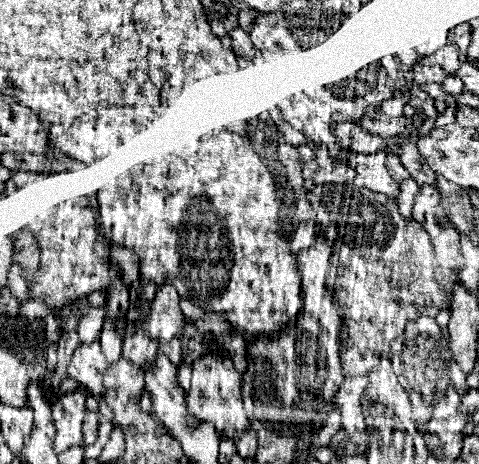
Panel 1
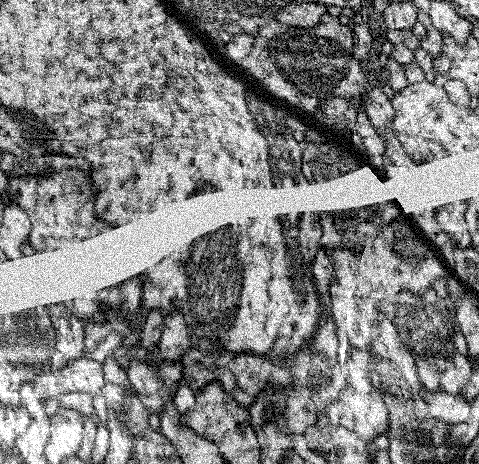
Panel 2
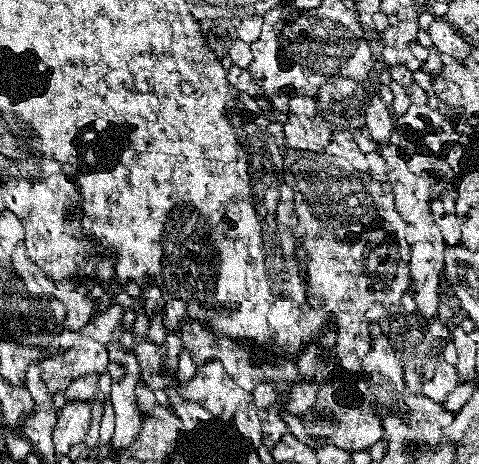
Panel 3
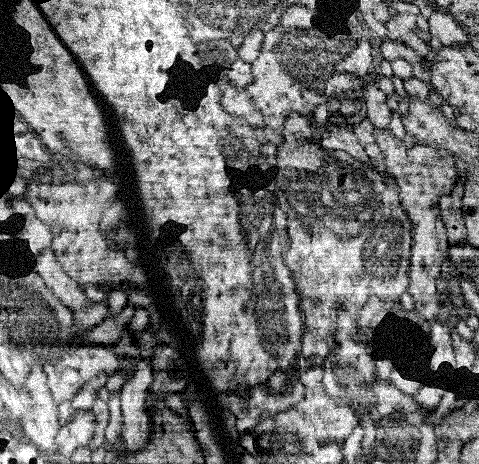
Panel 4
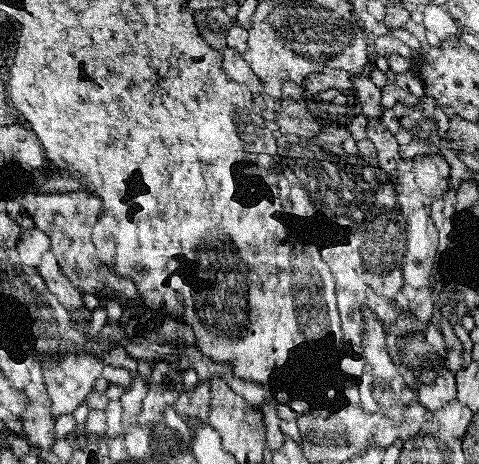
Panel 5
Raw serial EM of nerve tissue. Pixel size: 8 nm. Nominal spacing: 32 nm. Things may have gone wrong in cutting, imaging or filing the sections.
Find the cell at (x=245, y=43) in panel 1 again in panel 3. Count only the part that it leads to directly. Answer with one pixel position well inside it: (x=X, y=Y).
(x=240, y=54)

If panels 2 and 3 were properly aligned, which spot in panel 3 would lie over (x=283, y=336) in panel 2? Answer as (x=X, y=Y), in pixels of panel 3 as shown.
(x=285, y=325)

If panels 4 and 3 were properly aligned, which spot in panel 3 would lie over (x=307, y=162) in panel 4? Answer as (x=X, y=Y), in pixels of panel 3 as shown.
(x=309, y=140)

